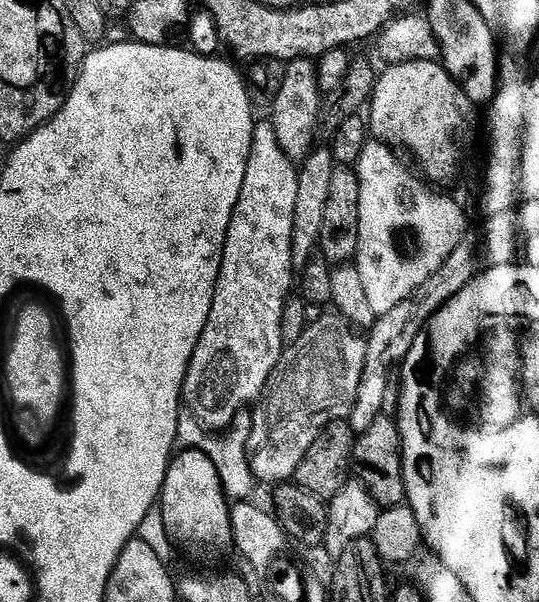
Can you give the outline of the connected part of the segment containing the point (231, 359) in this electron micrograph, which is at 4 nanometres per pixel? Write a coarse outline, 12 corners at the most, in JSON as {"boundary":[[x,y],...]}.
{"boundary":[[252,135],[182,402],[220,430],[286,347],[298,170]]}

